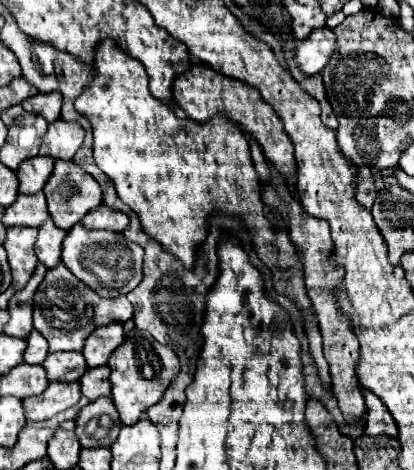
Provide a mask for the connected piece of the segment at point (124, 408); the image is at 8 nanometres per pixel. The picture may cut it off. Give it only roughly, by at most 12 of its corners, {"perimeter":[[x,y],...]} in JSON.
{"perimeter":[[130,329],[108,367],[132,427],[180,371],[170,347]]}

